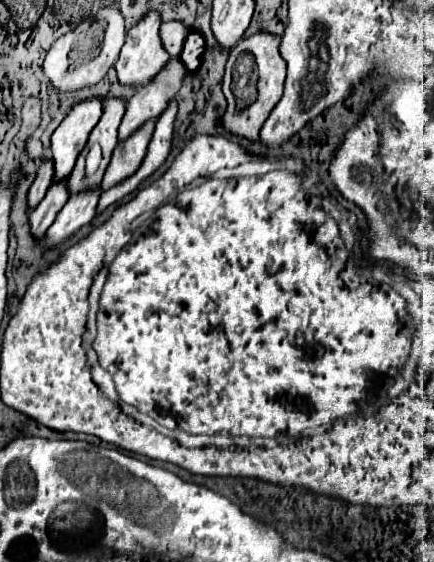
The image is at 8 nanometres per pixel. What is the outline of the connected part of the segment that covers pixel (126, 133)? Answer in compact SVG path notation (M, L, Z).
M176 57L170 61L170 67L166 67L166 71L162 71L154 83L150 83L150 87L136 91L134 97L126 103L126 113L118 127L118 141L126 141L146 121L160 115L166 109L166 103L178 93L184 75L186 67L182 67L182 61Z

